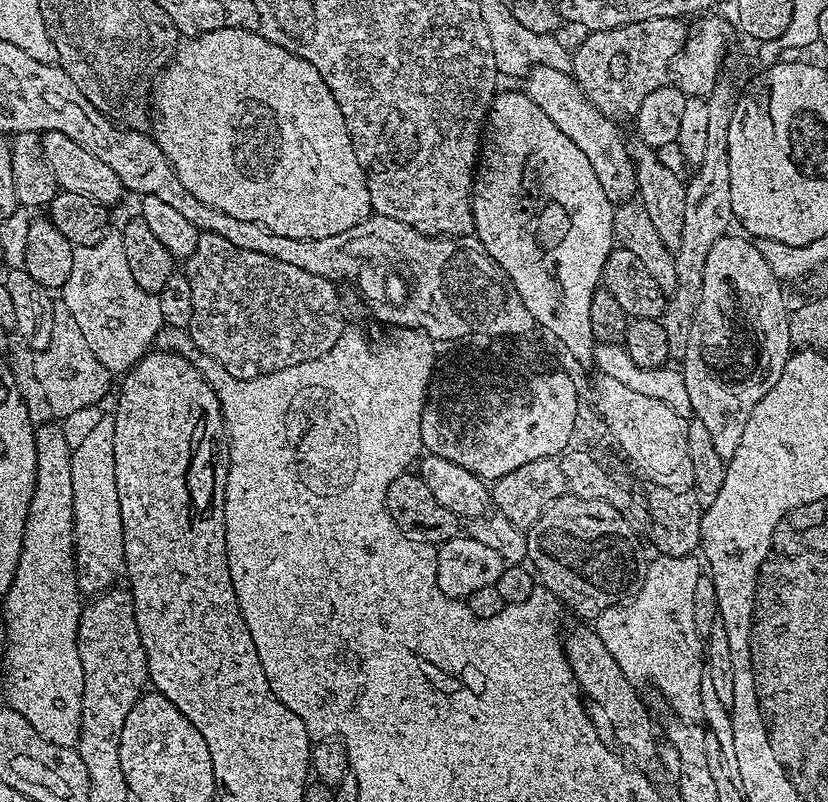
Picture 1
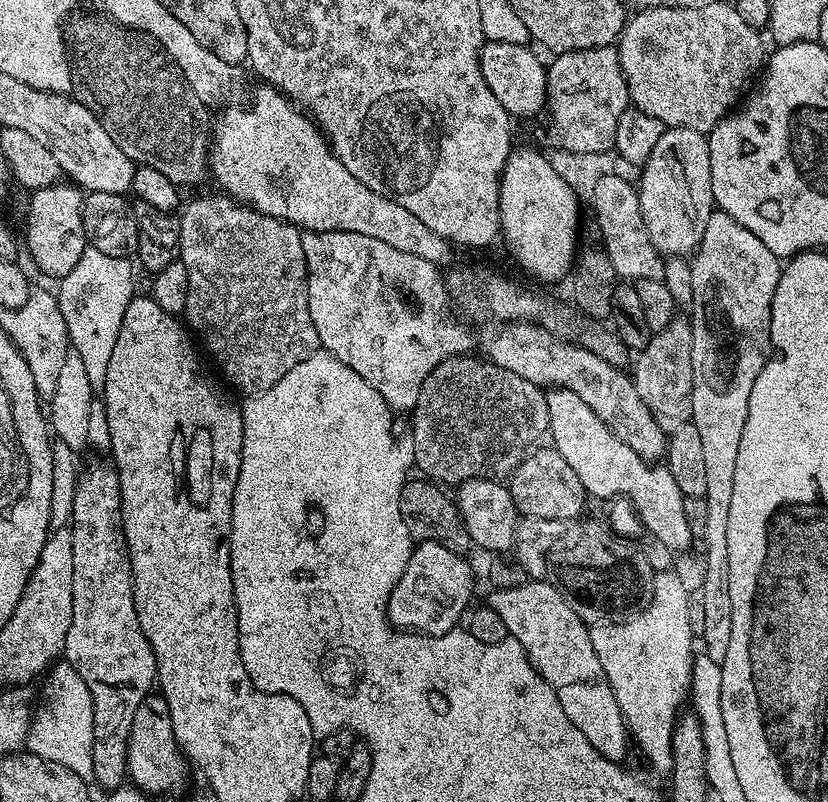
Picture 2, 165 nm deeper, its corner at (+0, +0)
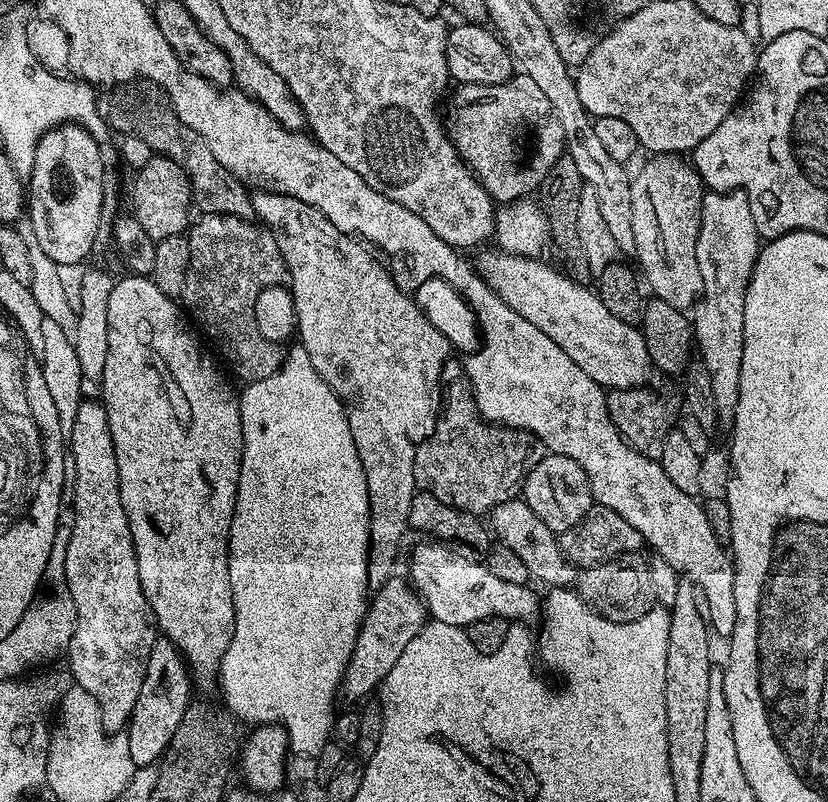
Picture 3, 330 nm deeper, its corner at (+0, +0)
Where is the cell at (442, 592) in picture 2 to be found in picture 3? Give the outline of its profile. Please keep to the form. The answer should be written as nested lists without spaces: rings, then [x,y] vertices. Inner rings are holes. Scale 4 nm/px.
[[[393,578],[386,582],[386,586],[377,589],[361,622],[352,656],[348,659],[342,683],[343,698],[345,696],[348,700],[360,700],[371,692],[373,695],[384,683],[386,674],[394,670],[394,662],[402,658],[402,650],[410,646],[410,642],[422,631],[425,623],[425,606],[407,579]]]

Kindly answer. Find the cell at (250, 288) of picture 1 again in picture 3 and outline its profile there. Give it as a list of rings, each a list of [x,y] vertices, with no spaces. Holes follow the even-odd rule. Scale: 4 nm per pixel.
[[[201,215],[200,220],[196,221],[189,227],[187,233],[188,245],[190,246],[190,266],[187,267],[186,285],[183,287],[183,294],[181,296],[182,304],[185,309],[190,308],[199,324],[207,330],[207,332],[216,340],[221,352],[224,354],[229,366],[233,372],[241,379],[241,383],[252,383],[254,381],[261,381],[268,378],[271,374],[276,373],[283,364],[284,350],[283,347],[274,341],[270,341],[258,330],[258,324],[255,320],[255,304],[260,292],[266,287],[285,285],[288,279],[288,267],[285,264],[285,259],[282,258],[281,251],[278,249],[278,244],[273,238],[273,234],[263,225],[247,220],[239,219],[237,216],[220,216],[220,215]]]

